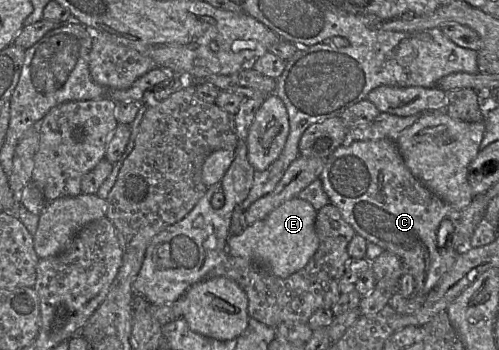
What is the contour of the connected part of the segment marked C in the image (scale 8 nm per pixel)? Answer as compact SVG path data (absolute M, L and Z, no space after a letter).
M384 138L344 142L326 158L319 180L330 204L339 209L342 218L352 226L357 235L400 258L404 272L409 272L414 277L414 294L427 296L452 268L459 254L452 246L438 246L438 231L443 220L456 220L460 211L440 199L413 176L395 140Z

